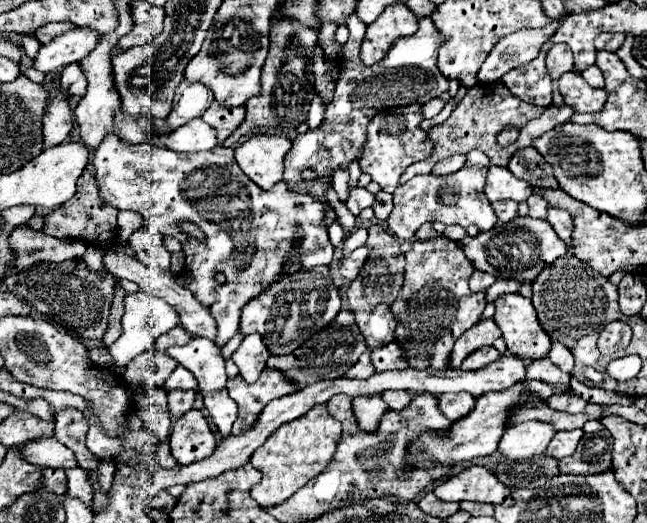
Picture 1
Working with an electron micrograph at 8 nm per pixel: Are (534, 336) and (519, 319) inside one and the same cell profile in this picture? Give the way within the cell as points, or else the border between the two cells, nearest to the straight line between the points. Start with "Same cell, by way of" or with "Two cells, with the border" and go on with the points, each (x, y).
Same cell, by way of (530, 337)

